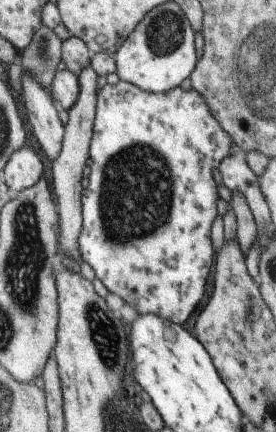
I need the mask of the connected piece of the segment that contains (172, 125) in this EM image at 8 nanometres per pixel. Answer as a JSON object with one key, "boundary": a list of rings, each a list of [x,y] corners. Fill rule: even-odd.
{"boundary":[[[119,80],[116,84],[105,84],[96,92],[95,118],[92,124],[92,134],[88,146],[88,159],[91,164],[86,171],[87,186],[81,190],[81,234],[77,238],[77,250],[81,259],[89,265],[101,284],[115,296],[135,308],[139,314],[154,314],[171,320],[173,324],[183,324],[195,310],[203,296],[205,284],[210,280],[209,268],[214,260],[214,252],[209,240],[210,227],[217,216],[216,203],[220,196],[217,194],[211,172],[219,168],[221,159],[231,153],[232,141],[228,134],[219,126],[219,122],[213,118],[207,104],[201,100],[201,94],[195,90],[182,90],[175,86],[165,92],[147,92]]]}

